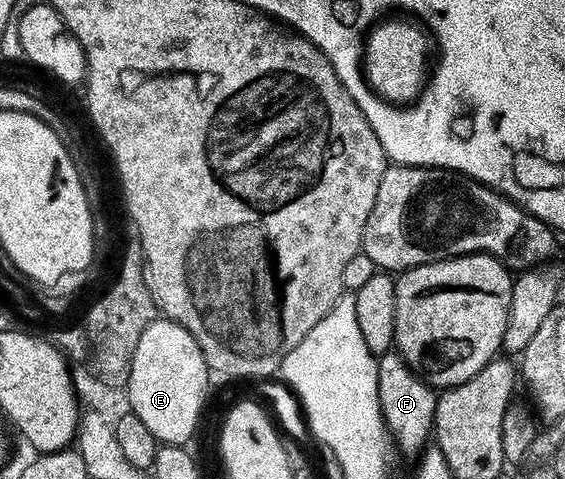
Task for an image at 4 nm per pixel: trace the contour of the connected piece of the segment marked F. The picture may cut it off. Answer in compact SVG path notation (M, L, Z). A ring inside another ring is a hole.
M397 350L381 353L377 362L378 397L382 407L382 420L390 433L390 439L396 445L397 451L399 448L402 452L421 453L434 431L434 411L438 405L435 389L414 375L414 371L407 366Z

